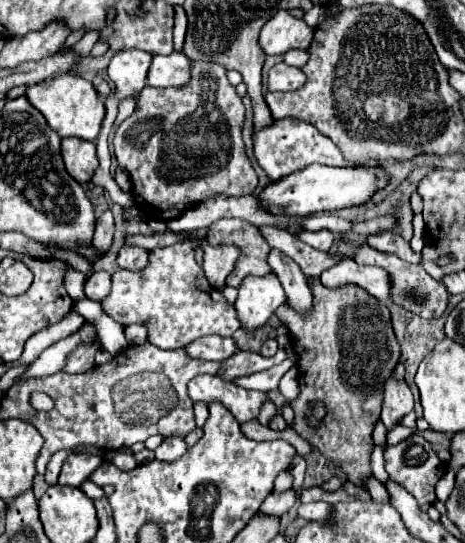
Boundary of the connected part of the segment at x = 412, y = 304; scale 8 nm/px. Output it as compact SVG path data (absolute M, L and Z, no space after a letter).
M357 243L355 245L355 255L353 259L361 265L379 265L383 267L385 271L389 271L391 275L391 301L397 303L399 307L405 307L407 311L423 317L423 319L437 319L445 313L447 309L447 301L449 301L449 293L445 289L445 285L441 281L435 281L431 279L421 265L411 265L411 263L405 263L401 261L397 255L391 255L391 253L379 253L375 249L371 249L369 245L365 243Z

